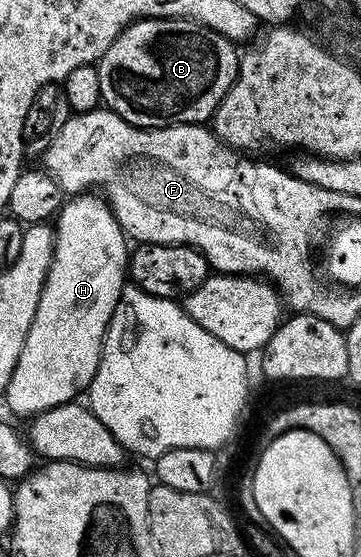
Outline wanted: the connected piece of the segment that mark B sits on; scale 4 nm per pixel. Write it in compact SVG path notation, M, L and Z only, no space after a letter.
M138 18L126 26L95 65L101 101L108 109L132 126L162 130L164 126L200 126L212 119L237 78L239 50L219 32L190 18Z

